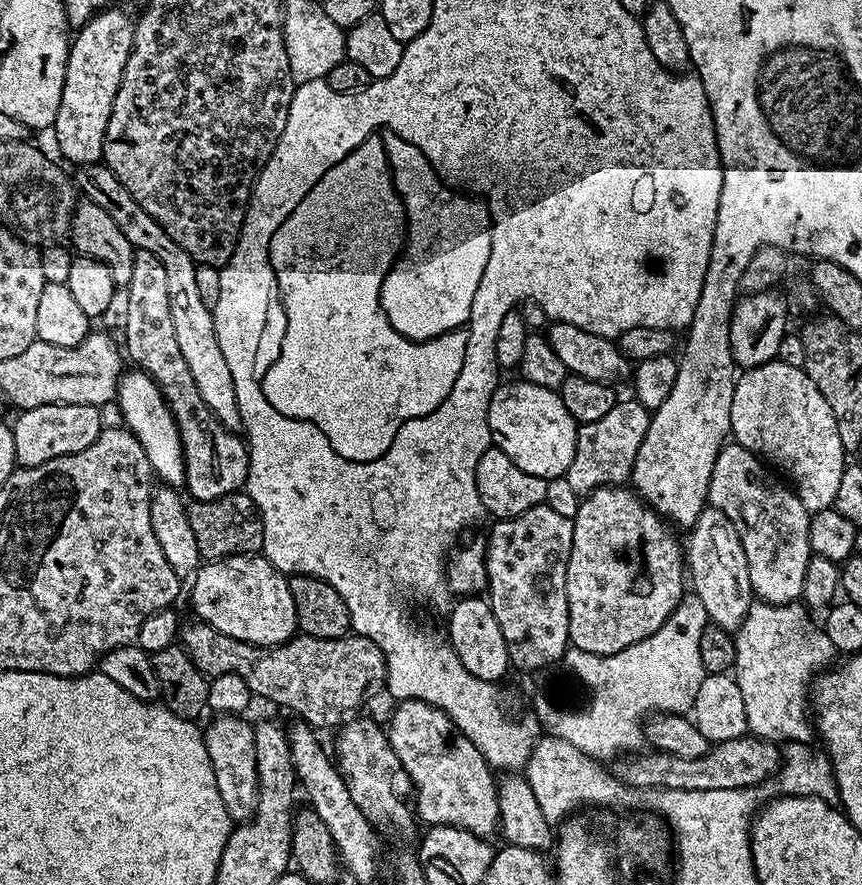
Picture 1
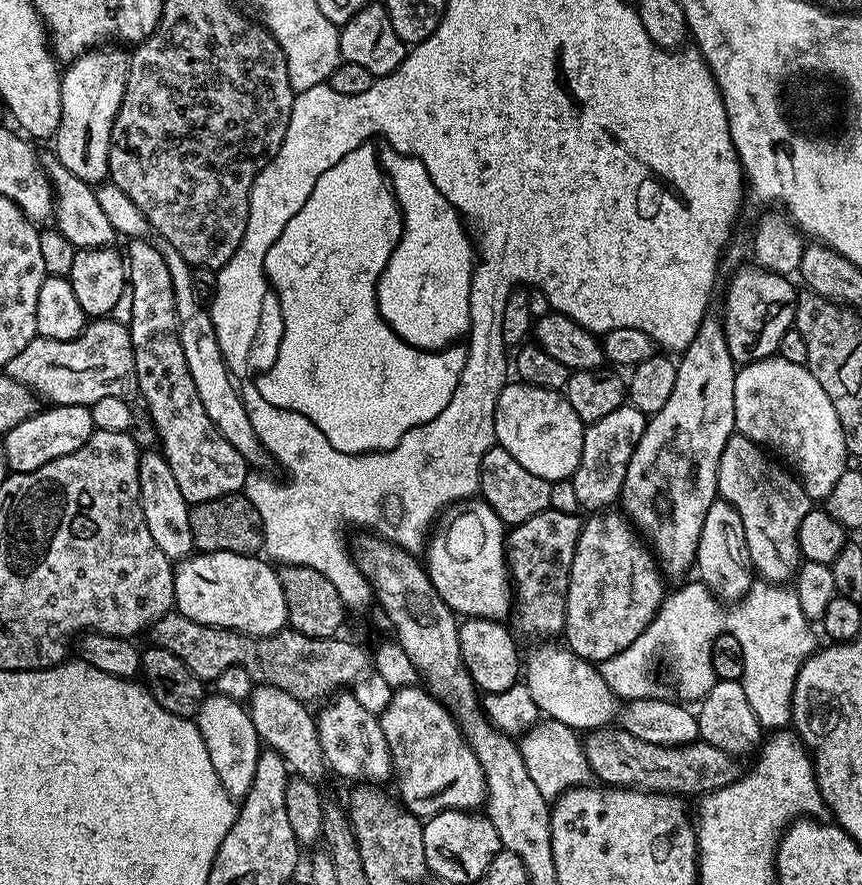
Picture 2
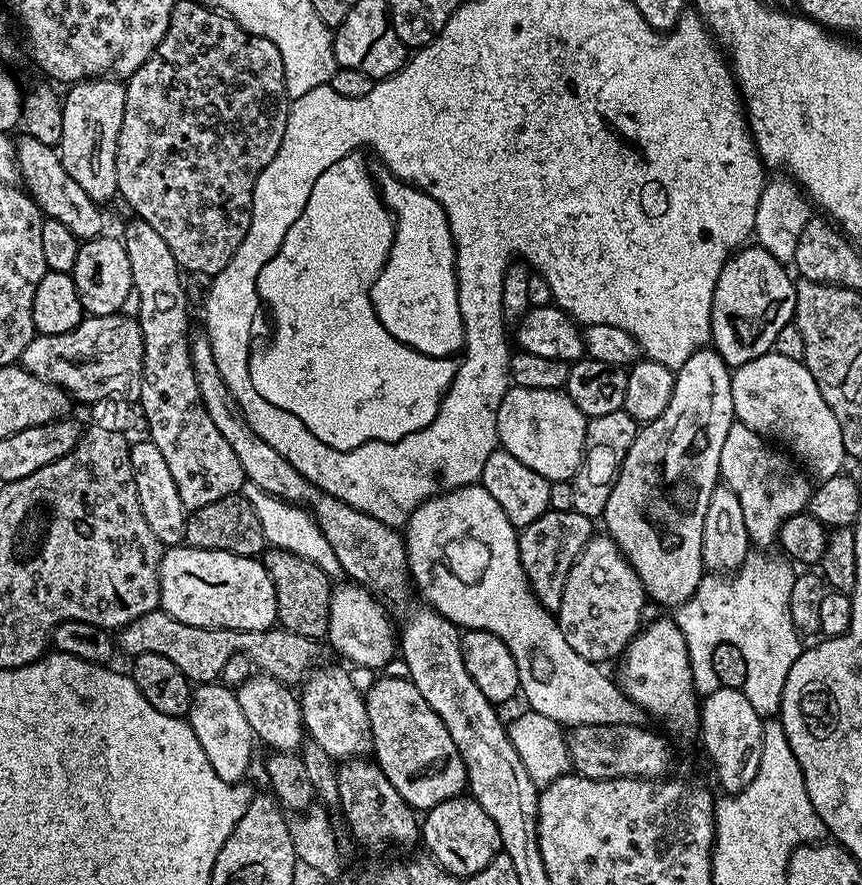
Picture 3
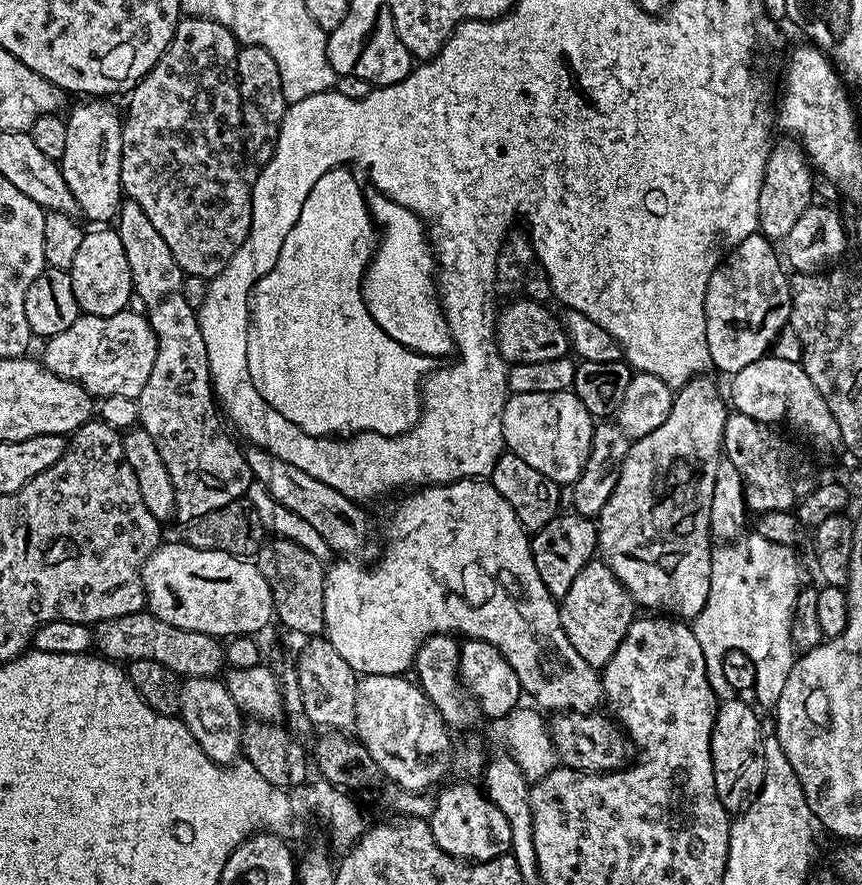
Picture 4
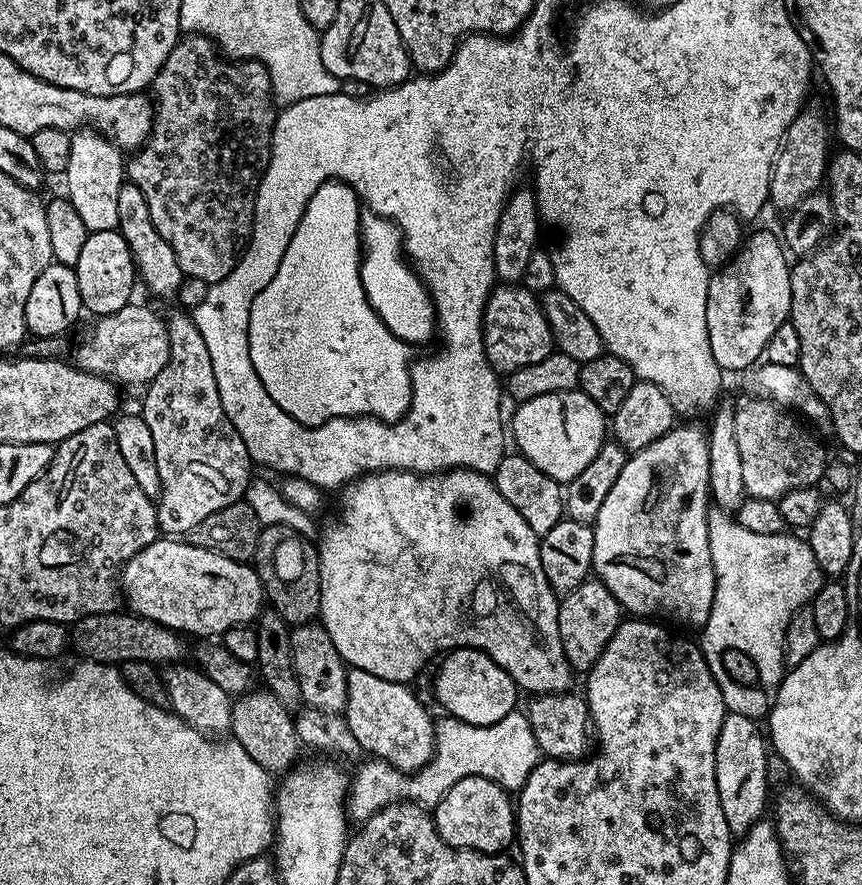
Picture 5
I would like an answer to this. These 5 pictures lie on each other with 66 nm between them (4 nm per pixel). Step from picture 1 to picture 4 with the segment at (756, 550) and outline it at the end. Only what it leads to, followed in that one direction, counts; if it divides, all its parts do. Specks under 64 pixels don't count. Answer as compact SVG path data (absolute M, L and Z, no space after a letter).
M729 411L724 427L723 455L738 470L744 483L744 502L753 513L786 512L795 509L801 498L818 483L808 456L800 448L784 448L767 424L751 420L746 414Z

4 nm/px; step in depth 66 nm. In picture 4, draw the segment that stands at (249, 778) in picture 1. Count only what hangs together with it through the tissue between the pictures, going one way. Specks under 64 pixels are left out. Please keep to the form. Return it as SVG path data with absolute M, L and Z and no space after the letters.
M216 676L206 678L187 678L180 685L179 719L194 734L198 746L216 764L231 765L242 752L242 734L246 723L238 706L234 706L234 698L230 698L230 690L226 690L223 679Z

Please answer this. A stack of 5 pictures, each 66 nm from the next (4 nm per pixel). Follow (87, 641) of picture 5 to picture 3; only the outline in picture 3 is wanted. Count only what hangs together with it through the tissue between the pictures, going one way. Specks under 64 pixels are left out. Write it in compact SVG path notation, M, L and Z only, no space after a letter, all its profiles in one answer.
M157 610L150 614L142 614L142 618L134 618L118 632L118 648L128 658L138 654L162 654L162 658L174 662L182 674L192 681L193 685L210 684L220 680L222 666L234 654L245 652L253 665L261 673L281 680L289 686L296 686L317 667L316 659L320 656L321 645L310 638L302 638L302 634L294 634L290 630L273 626L261 632L239 632L229 628L203 628L202 626L186 626L186 622L178 622L178 618L170 618L170 614Z

